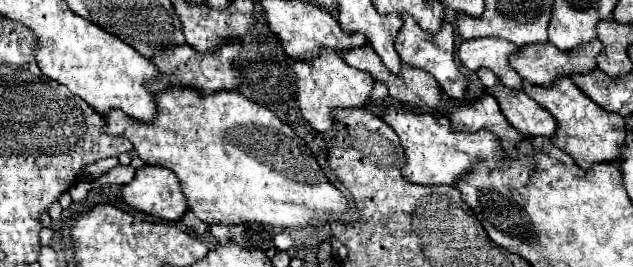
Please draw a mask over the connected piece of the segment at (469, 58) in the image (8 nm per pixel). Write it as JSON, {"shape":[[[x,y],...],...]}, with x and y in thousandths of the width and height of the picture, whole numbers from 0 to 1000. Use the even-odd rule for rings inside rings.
{"shape":[[[752,142],[727,165],[727,232],[739,262],[771,255],[777,262],[790,307],[809,337],[825,337],[828,300],[821,277],[806,247],[806,210],[818,195],[815,165],[803,165],[803,150],[790,142]]]}

